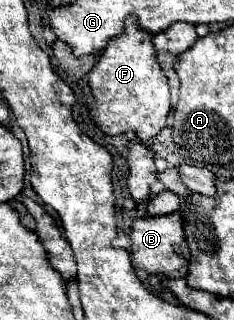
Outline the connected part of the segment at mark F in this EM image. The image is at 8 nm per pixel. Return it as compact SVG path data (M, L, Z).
M129 20L125 36L111 40L105 52L99 54L95 68L89 72L89 86L95 98L95 102L89 106L89 118L105 134L115 136L133 132L133 138L149 140L163 130L171 112L167 78L157 64L151 36L145 36L145 32L137 28L135 20Z

